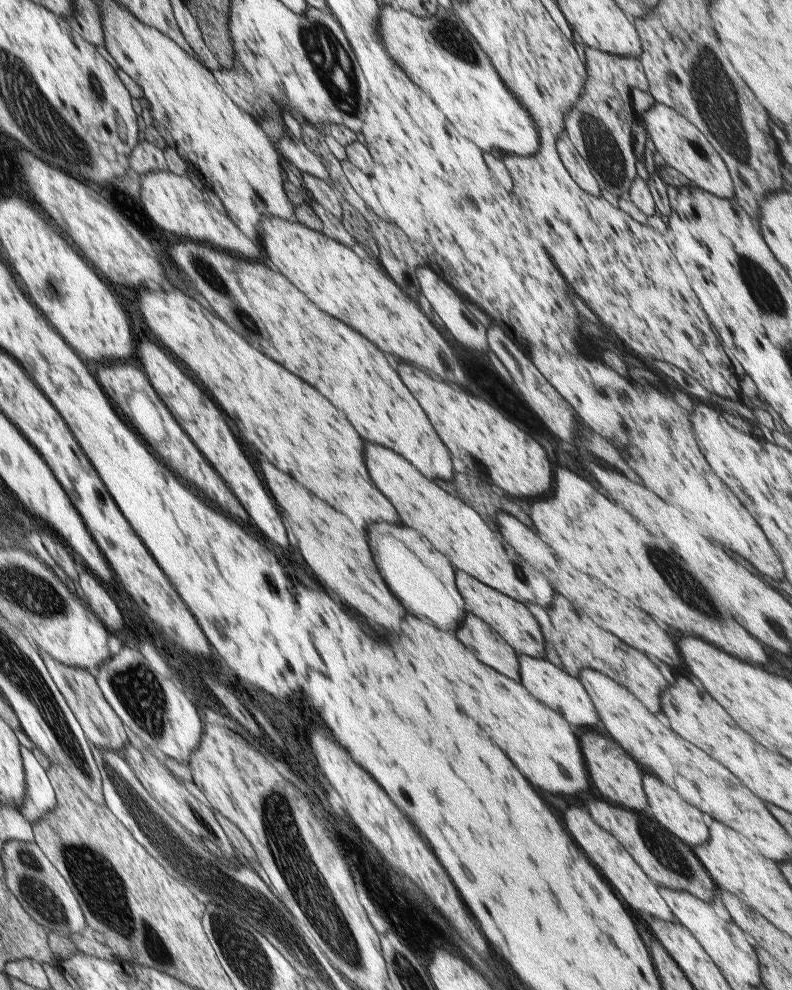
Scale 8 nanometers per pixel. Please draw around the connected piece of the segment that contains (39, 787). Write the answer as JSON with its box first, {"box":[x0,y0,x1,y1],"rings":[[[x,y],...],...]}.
{"box":[19,746,55,824],"rings":[[[19,746],[21,760],[23,760],[23,770],[25,770],[25,798],[21,806],[23,818],[33,824],[39,820],[43,814],[55,808],[55,792],[51,788],[51,782],[47,778],[47,772],[37,764],[33,754]]]}

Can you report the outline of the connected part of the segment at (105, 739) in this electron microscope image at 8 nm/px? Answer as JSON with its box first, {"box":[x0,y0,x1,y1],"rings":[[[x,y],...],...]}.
{"box":[39,650,127,754],"rings":[[[39,650],[39,656],[43,660],[43,666],[47,668],[49,676],[53,678],[55,686],[59,688],[59,694],[65,698],[67,706],[71,708],[75,720],[79,722],[79,726],[83,728],[83,734],[85,738],[89,740],[91,746],[97,746],[97,748],[105,748],[105,750],[111,750],[111,752],[117,752],[121,754],[125,750],[125,742],[127,742],[127,734],[123,730],[123,722],[121,718],[111,710],[109,702],[105,700],[97,680],[89,674],[89,670],[83,670],[83,668],[69,668],[65,664],[57,664],[45,650]]]}

